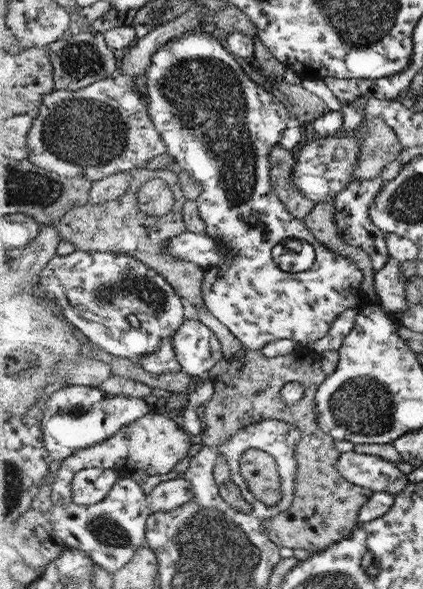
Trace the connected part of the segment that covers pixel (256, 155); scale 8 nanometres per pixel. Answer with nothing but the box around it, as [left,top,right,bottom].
[146,27,371,351]

